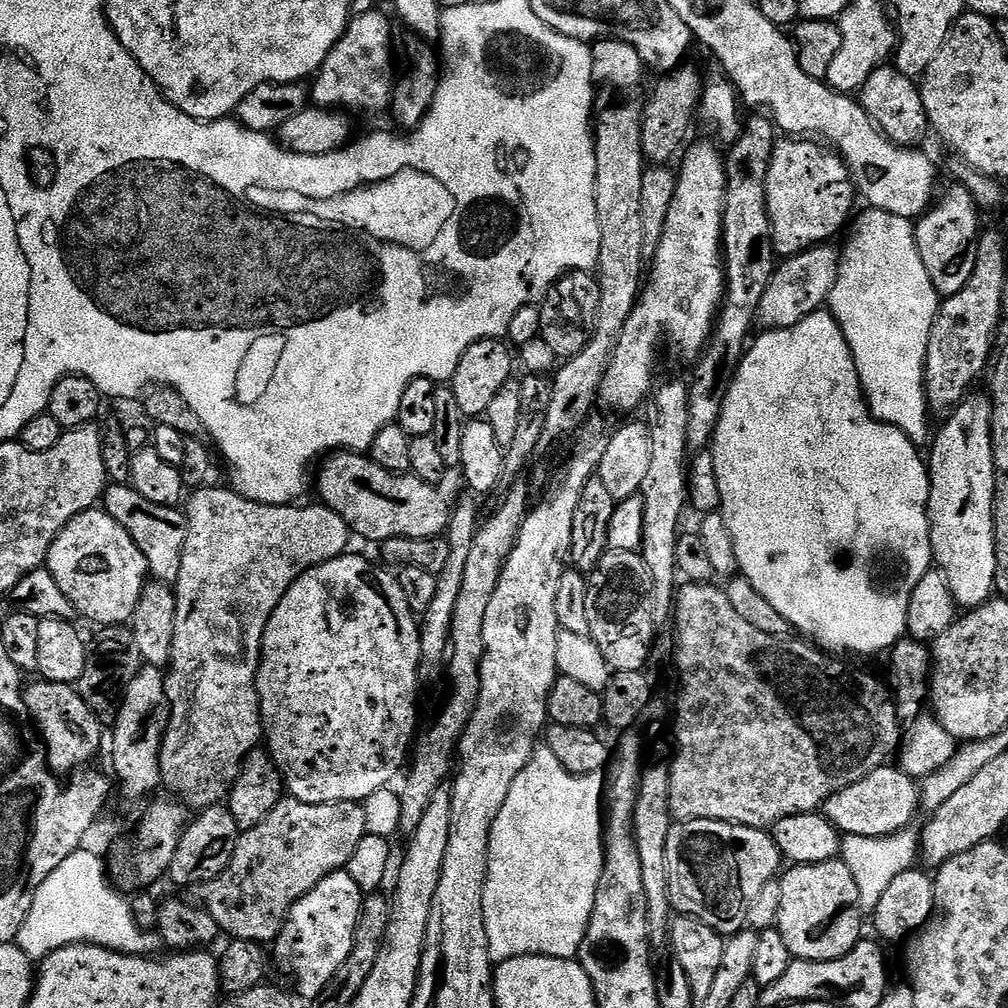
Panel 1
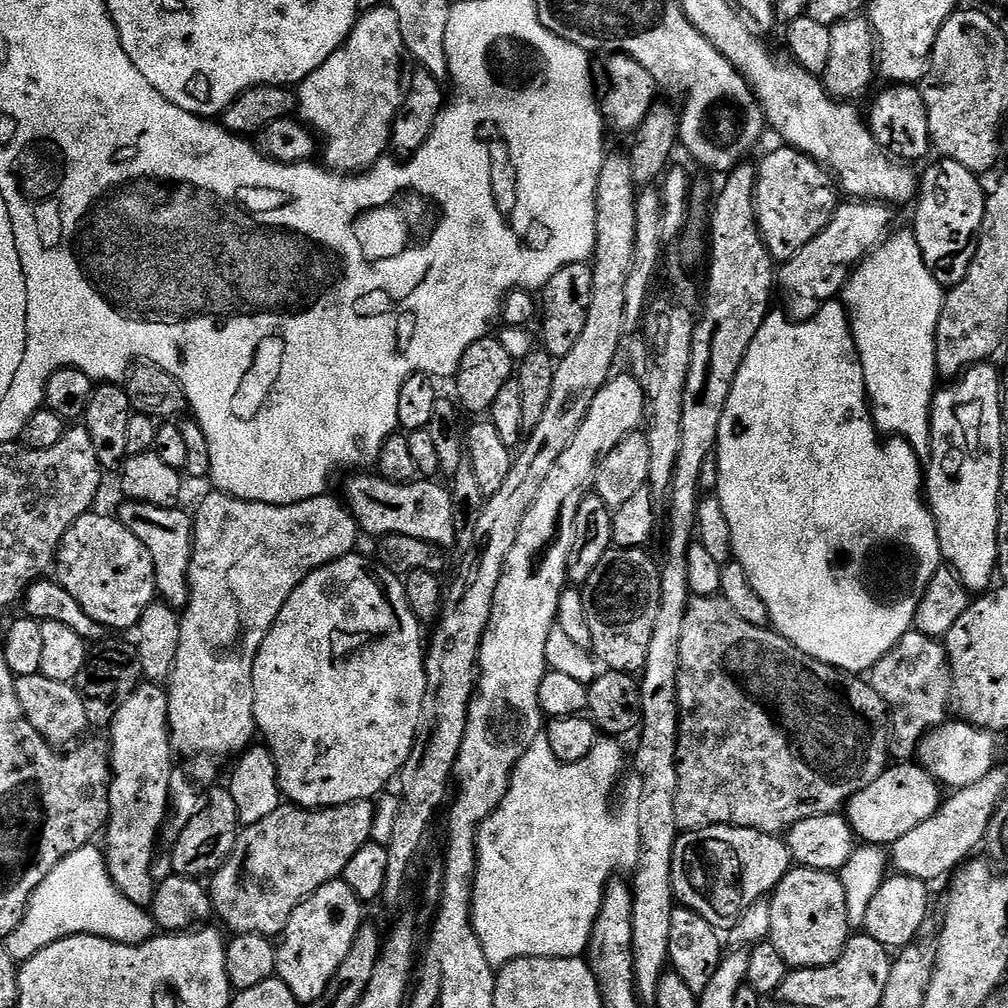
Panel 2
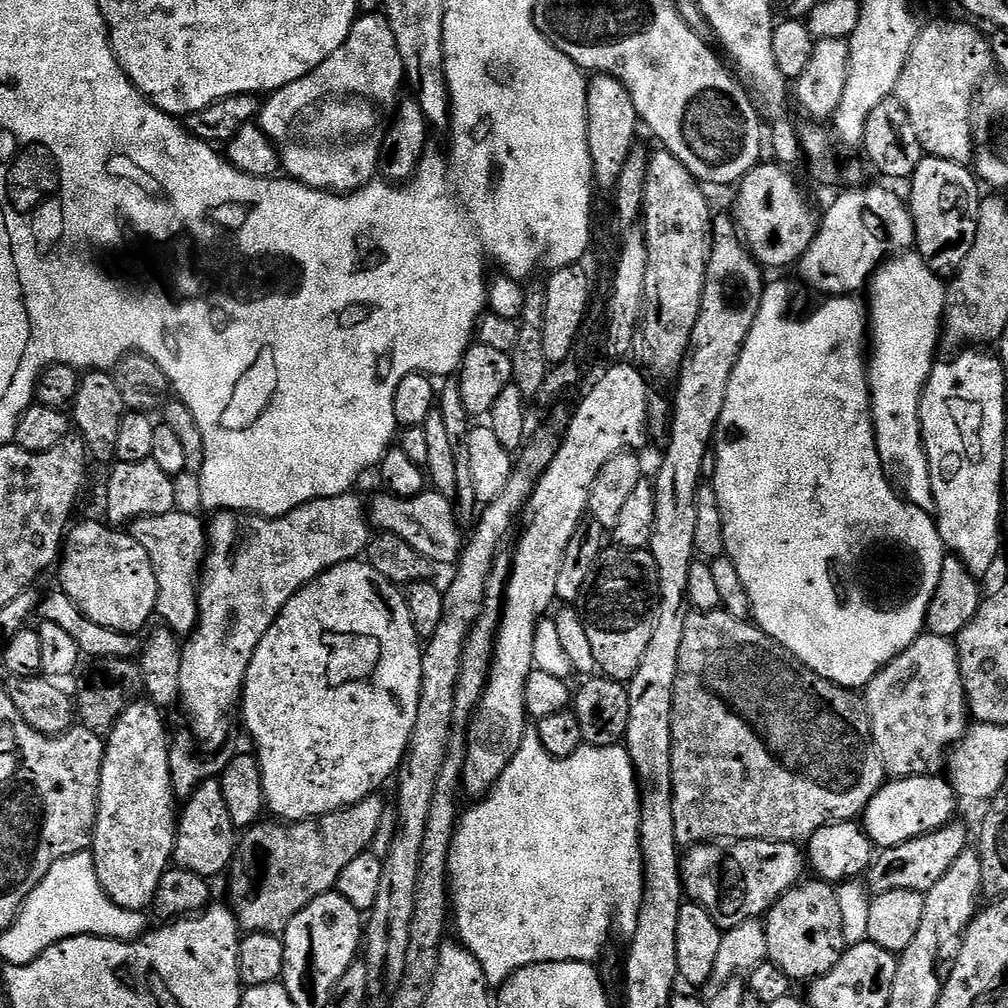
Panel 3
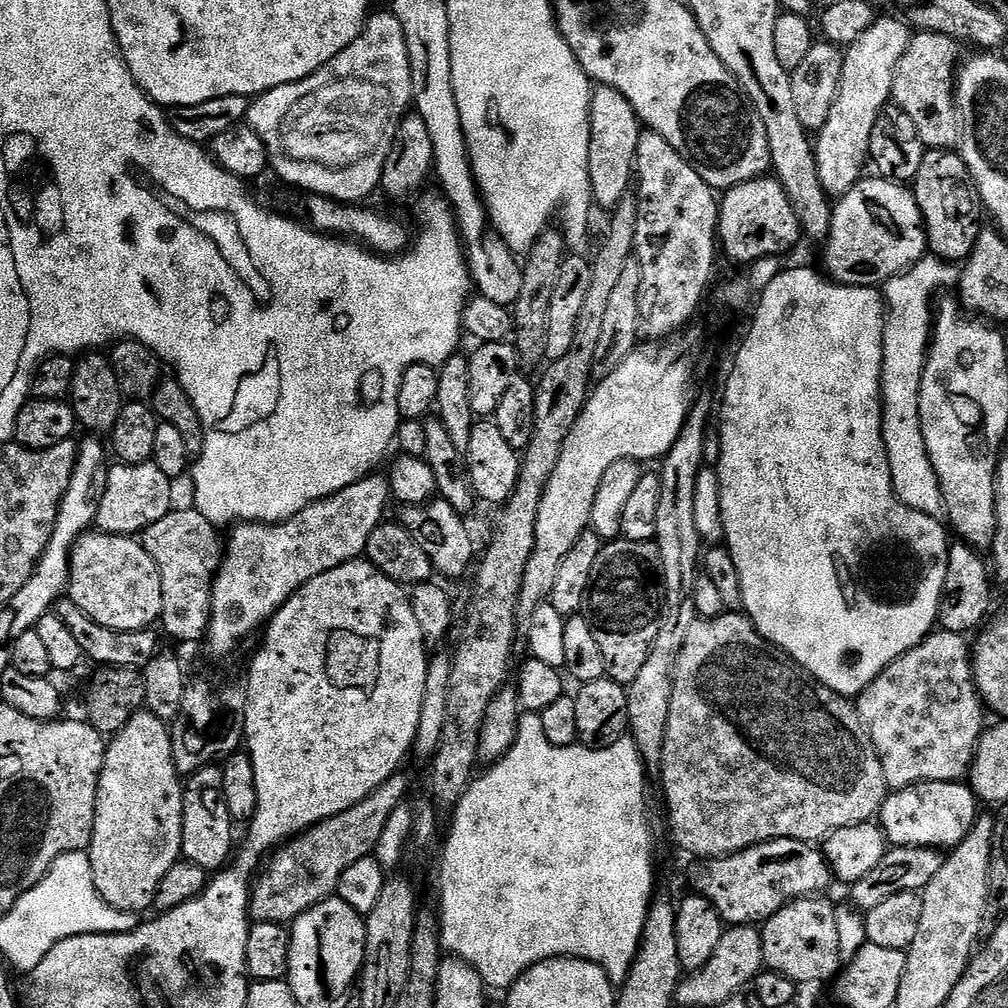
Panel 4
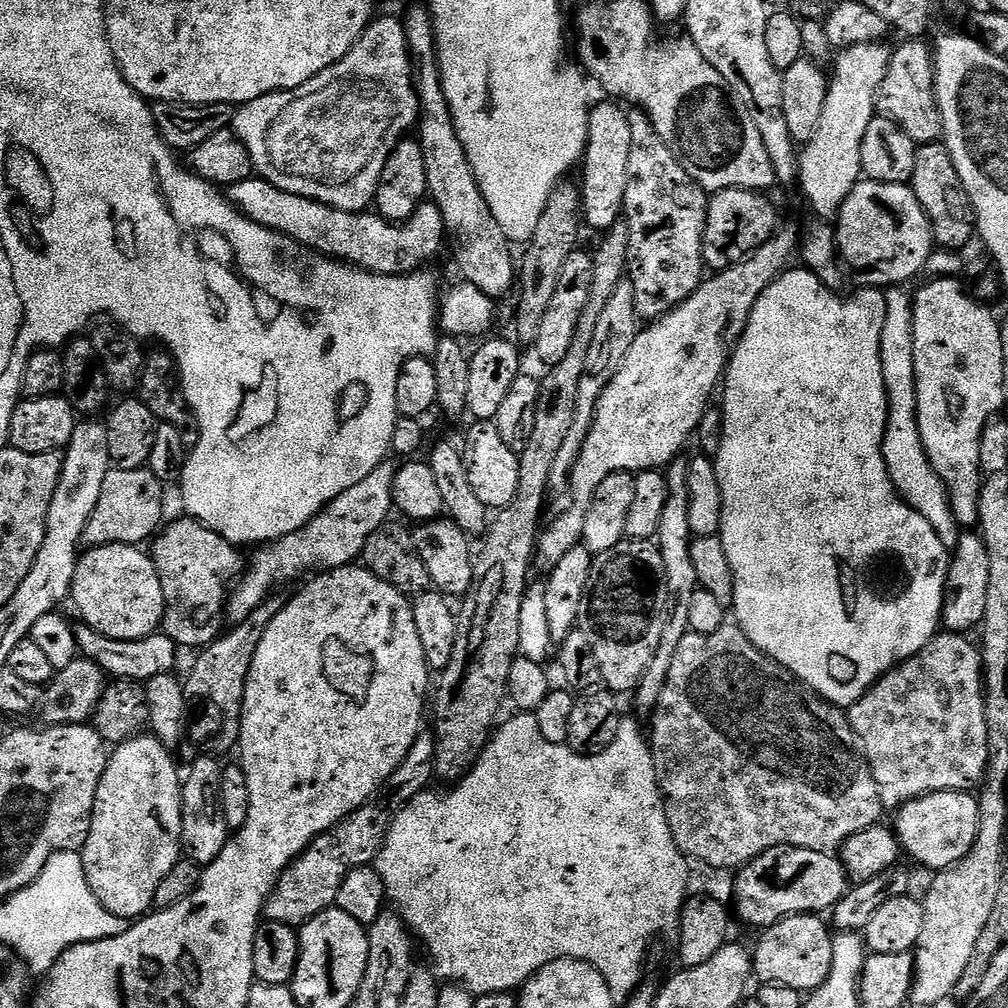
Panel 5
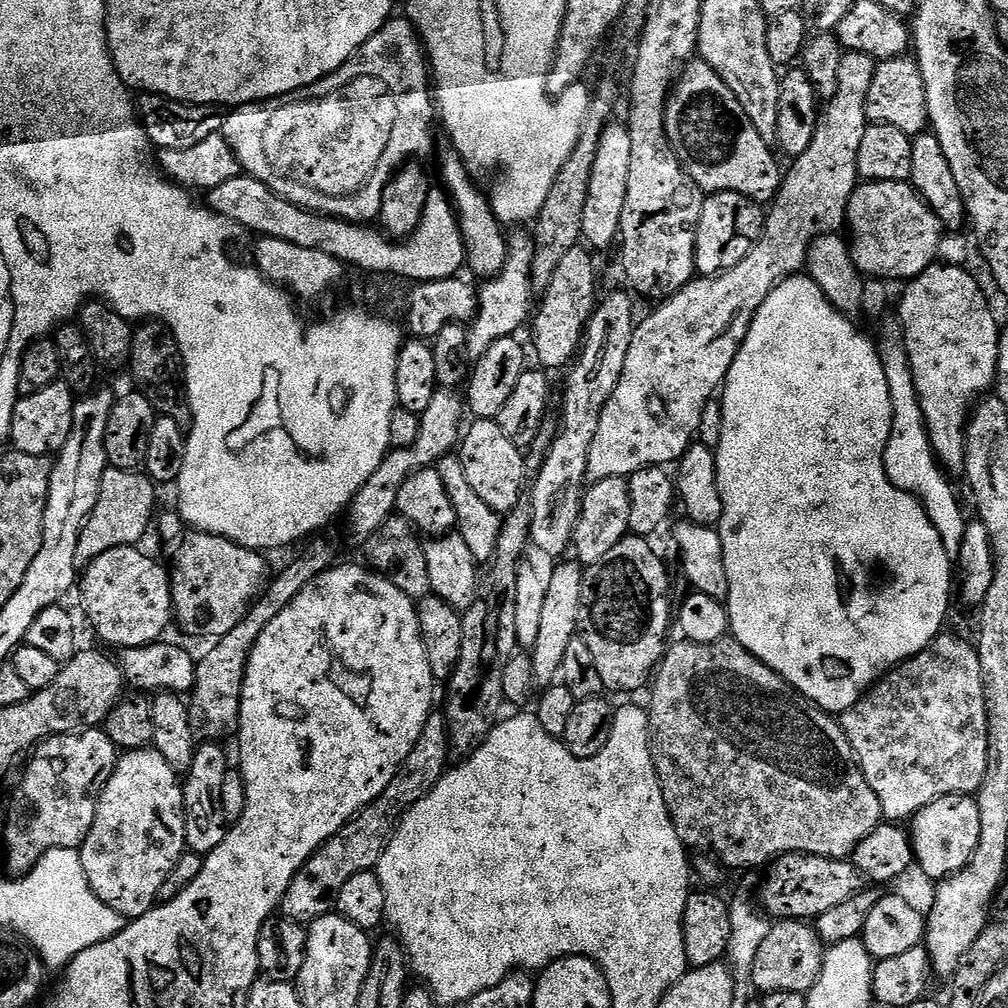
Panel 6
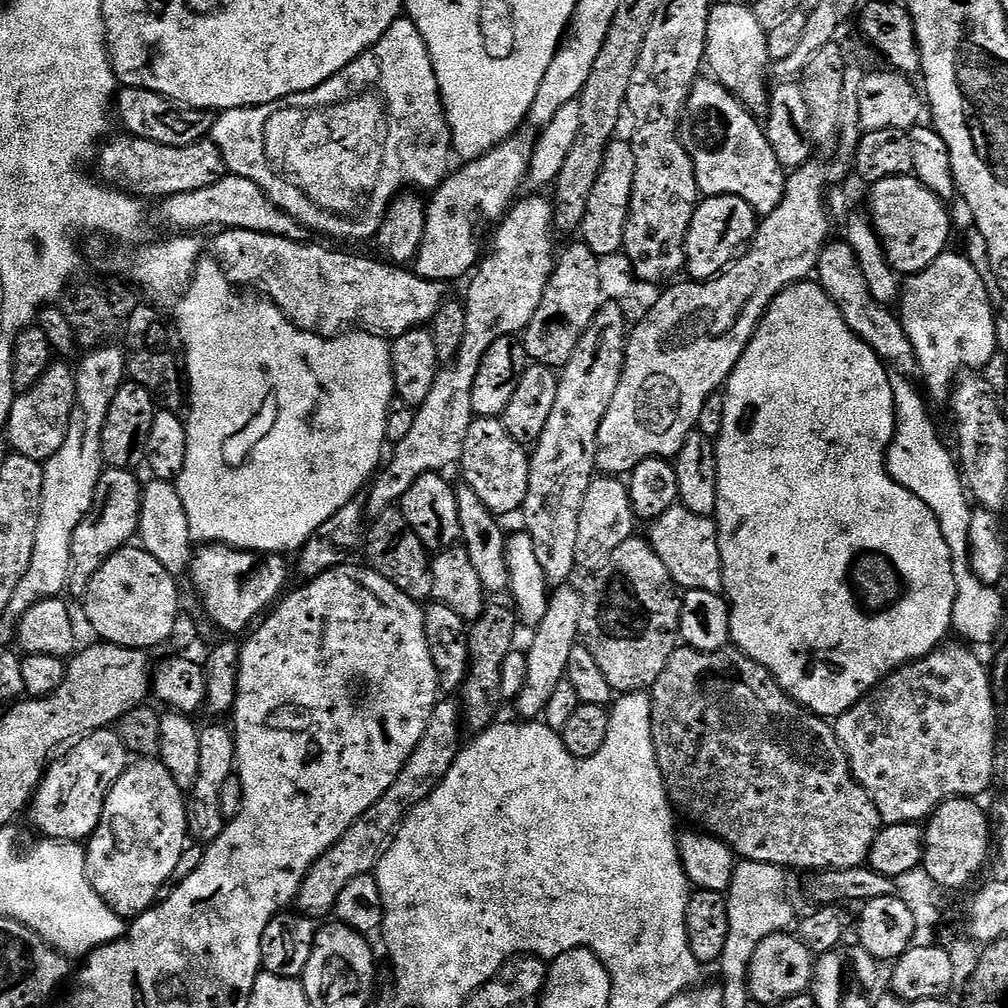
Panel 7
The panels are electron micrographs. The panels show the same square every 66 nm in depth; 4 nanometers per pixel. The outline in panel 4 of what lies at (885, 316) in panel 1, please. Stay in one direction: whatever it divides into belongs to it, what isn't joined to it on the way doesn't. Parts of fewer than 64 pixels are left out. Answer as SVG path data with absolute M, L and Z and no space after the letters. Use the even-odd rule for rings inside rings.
M925 258L912 265L906 272L890 278L883 285L884 302L886 305L886 319L884 321L884 365L880 370L880 398L882 401L882 415L880 429L888 455L890 478L896 496L906 506L915 512L927 516L939 517L944 512L942 490L938 486L938 474L934 474L934 466L930 462L930 454L926 450L926 442L922 438L922 418L920 417L920 387L924 373L924 361L928 358L928 346L934 327L934 303L932 295L943 286L944 280L953 279L953 265L935 258Z

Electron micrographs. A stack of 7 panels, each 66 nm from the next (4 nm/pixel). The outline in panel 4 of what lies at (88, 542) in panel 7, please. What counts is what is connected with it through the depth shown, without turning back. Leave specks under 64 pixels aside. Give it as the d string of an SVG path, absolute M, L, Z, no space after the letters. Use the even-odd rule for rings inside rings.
M113 463L108 469L106 494L102 494L102 506L98 506L95 527L99 529L99 531L110 534L111 536L135 537L137 534L143 534L150 526L154 526L154 522L166 518L166 514L173 511L172 488L174 488L174 481L166 474L162 474L162 470L158 470L158 466L154 463Z

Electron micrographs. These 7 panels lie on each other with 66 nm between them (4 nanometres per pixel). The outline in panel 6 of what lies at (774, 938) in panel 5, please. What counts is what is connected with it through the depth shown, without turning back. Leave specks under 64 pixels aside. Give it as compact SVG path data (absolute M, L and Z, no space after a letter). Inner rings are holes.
M781 920L773 923L766 934L766 942L758 946L758 954L752 963L751 987L757 993L799 992L807 994L822 974L825 944L815 927L802 920Z

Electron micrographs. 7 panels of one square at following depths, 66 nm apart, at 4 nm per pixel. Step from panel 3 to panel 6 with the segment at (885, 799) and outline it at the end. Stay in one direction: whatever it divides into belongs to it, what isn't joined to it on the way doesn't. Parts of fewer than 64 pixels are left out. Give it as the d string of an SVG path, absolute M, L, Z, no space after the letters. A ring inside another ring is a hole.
M971 795L938 798L910 821L915 863L918 868L920 864L921 870L932 882L945 880L970 862L974 850L978 850L978 834L982 834L982 826L978 822L978 806Z

